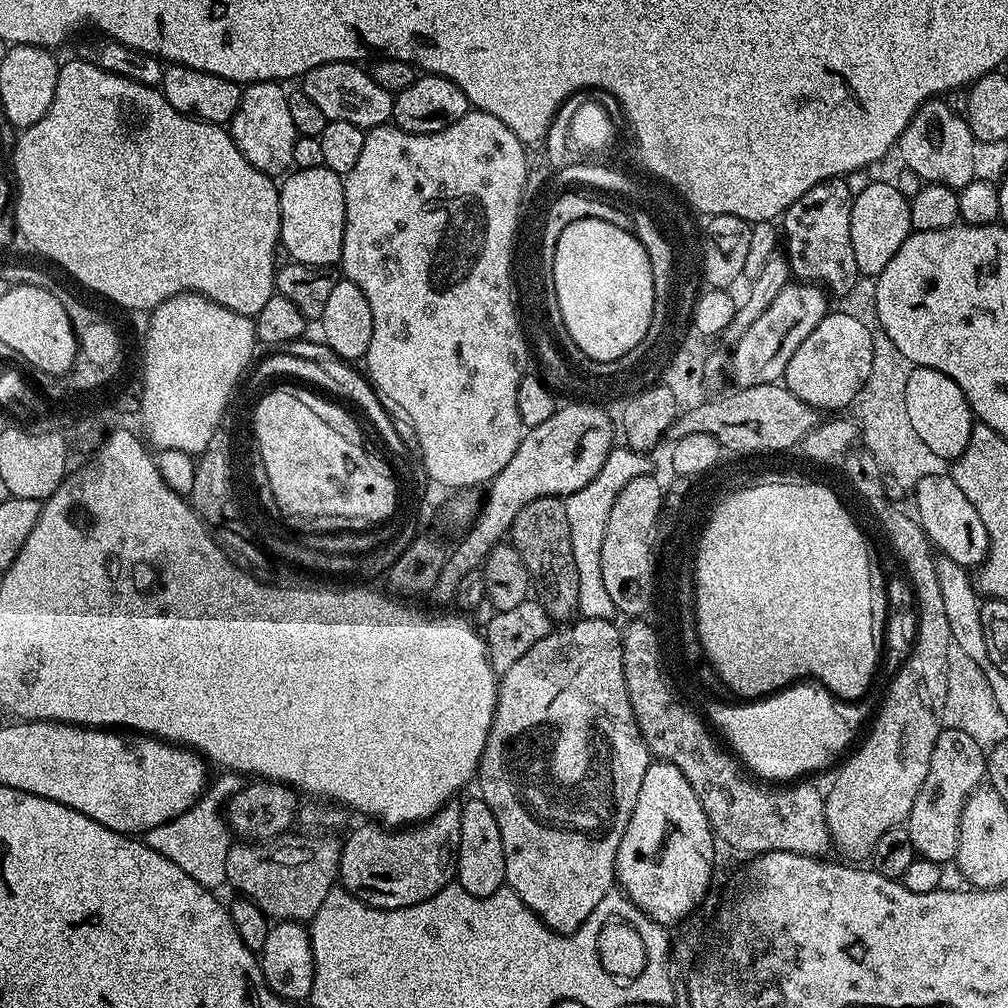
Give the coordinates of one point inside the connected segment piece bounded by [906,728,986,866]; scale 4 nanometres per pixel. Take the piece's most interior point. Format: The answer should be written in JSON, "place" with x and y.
{"place":[958,766]}

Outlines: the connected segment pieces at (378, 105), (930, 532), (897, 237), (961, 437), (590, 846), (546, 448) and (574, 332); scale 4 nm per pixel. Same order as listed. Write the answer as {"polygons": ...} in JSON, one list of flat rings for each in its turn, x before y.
{"polygons":[[[346,60,323,64,302,77,302,90,306,98,311,98,321,108,329,121,354,122,354,126,367,130,391,121,394,96,374,82,371,71,364,69,363,72,360,67,359,63]],[[944,473,922,478,914,486,913,492,918,520,925,531,925,537,931,541,933,547,943,557,956,561,962,567,979,567,987,559,988,531,973,503,962,493,951,475]],[[887,179,876,180,861,192,857,191,852,197,850,210,850,246,854,246,857,273,861,277,879,277,880,272,890,266,890,258,898,254,902,242,906,242,913,231,909,197,902,195]],[[913,367,906,382,906,414,910,414,910,426,946,462,955,462,968,449,974,417,966,402,966,394,946,374,929,368]],[[583,618,577,619,575,622,569,623,561,632,552,630,548,636,542,638,540,642,527,650,522,658,518,658,518,662,506,670,504,675,501,675,498,680,498,687,496,690,496,709,494,710,494,718,492,725,488,731,486,738,486,746,484,753,480,759,480,766,478,769,478,784,480,780,480,792,478,792,479,799,486,802,486,806,490,806,490,810,494,810,494,818,498,822,498,834,502,834,502,850,504,851,504,879,507,887,514,890,514,894,518,894,518,898,524,905,531,910,534,915,545,924,551,932,563,932,565,934,578,930,582,926,582,922,586,922,586,918,590,918,590,914,594,910,594,906,598,906,598,902,602,902,602,898,606,898,606,894,613,891,616,884,616,859,618,858,618,846,622,842,622,834,626,834,626,826,630,822,630,814,634,814,634,802,638,802,638,790,642,786,642,777,646,774,648,765,650,763,650,753,646,742,640,733,640,727,636,721,636,715,630,704,630,694,626,688,626,674,624,673,624,647,620,641,622,635,619,627,615,628,615,623,612,620,585,620]],[[527,429,520,438,514,458,510,458,510,462,506,462,502,471,487,485,488,497,483,497,482,511,467,529,469,532,457,542,453,552,451,549,447,553,442,574,438,574,438,582,434,582,430,599,436,604,451,605,455,601,462,578,466,578,466,574,483,569,484,559,511,533,512,520,522,506,540,496,566,498,582,490,582,486,586,486,592,481,594,474,602,470,602,462,606,462,613,447,606,446,606,442,597,444,597,438,586,436,582,444,576,444,576,448,556,448,556,442,544,440,544,432]],[[582,218,562,230,554,250,554,290,562,310,562,322,574,342,592,360,620,359,644,340,655,308,652,262,638,236,598,218]]]}

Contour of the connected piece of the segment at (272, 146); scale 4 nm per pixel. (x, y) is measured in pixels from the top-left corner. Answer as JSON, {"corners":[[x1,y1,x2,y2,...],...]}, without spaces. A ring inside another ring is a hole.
{"corners":[[260,80,247,85,241,91,239,108,228,129,243,157,260,172,280,176,293,165,294,142,298,133,291,121,287,89,281,83]]}

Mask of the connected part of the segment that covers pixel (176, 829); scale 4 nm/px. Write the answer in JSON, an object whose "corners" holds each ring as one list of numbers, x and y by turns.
{"corners":[[223,771,209,783,204,795,188,811,184,811,178,818,161,826,152,827,144,834,145,844,152,850,158,851,164,858,169,858,176,866,181,867,190,878,204,888,214,890,218,885,226,882,225,864,226,854,232,845,232,834,222,811,230,797,245,785,241,773]]}

